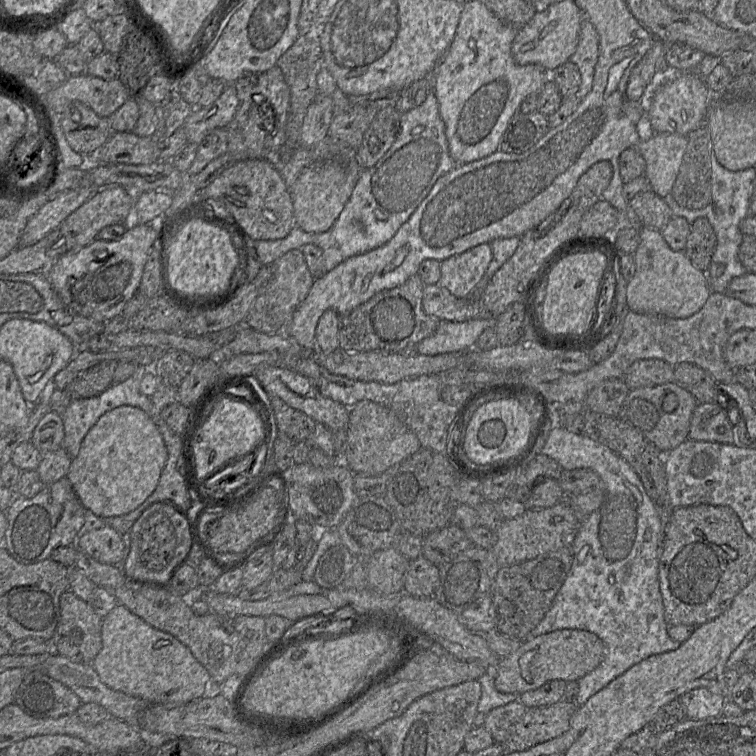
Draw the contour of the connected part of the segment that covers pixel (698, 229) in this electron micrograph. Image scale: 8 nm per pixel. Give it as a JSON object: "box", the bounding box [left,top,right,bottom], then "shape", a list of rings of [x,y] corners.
{"box":[685,218,717,273],"shape":[[[697,218],[690,225],[685,247],[686,256],[695,268],[707,273],[716,247],[717,235],[712,224],[707,218]]]}

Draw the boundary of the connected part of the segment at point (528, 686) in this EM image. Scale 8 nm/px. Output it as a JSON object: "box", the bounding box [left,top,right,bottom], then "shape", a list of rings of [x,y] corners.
{"box":[493,629,605,694],"shape":[[[561,629],[522,641],[520,647],[493,666],[494,686],[506,694],[518,694],[537,689],[552,680],[578,681],[593,671],[605,655],[605,646],[592,632],[580,629]]]}

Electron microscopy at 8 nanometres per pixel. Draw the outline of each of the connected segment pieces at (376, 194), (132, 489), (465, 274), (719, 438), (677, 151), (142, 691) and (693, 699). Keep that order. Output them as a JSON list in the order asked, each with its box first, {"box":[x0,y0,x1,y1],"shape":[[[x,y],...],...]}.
[{"box":[254,91,458,273],"shape":[[[434,91],[428,93],[420,106],[401,113],[400,123],[400,132],[390,149],[374,166],[362,170],[350,199],[327,231],[310,233],[295,223],[284,238],[254,241],[262,266],[271,265],[286,252],[301,249],[311,243],[321,248],[324,273],[327,273],[352,256],[384,245],[395,235],[428,195],[438,178],[458,165],[449,152],[445,124]]]},{"box":[66,405,167,519],"shape":[[[124,405],[106,412],[91,427],[66,477],[82,506],[107,519],[139,507],[156,489],[166,462],[167,449],[154,417]]]},{"box":[438,243,493,298],"shape":[[[482,243],[441,261],[438,285],[458,298],[469,298],[493,258],[491,243]]]},{"box":[689,402,736,444],"shape":[[[716,402],[697,405],[691,417],[689,439],[736,444],[734,426],[727,412]]]},{"box":[636,133,687,198],"shape":[[[654,133],[636,147],[645,160],[643,176],[648,181],[649,189],[661,198],[672,192],[687,143],[686,135]]]},{"box":[91,603,211,706],"shape":[[[118,603],[102,619],[102,647],[91,665],[100,680],[113,690],[144,699],[150,704],[180,706],[207,692],[211,677],[206,668],[193,656],[190,649],[173,635],[154,628],[142,618]]]},{"box":[678,688,727,720],"shape":[[[707,688],[693,689],[678,698],[686,719],[704,720],[722,715],[727,697]]]}]

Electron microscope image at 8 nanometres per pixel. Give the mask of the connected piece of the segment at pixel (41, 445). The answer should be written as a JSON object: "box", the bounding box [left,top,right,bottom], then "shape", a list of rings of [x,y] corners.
{"box":[31,411,64,453],"shape":[[[49,411],[35,427],[31,442],[42,453],[52,452],[62,447],[64,424],[62,416]]]}

